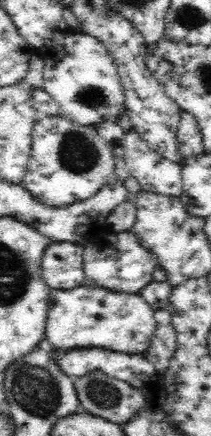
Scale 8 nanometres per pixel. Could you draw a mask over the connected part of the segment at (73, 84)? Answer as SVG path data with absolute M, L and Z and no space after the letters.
M71 32L59 44L49 46L43 58L43 89L61 106L60 115L78 125L95 126L106 119L116 122L126 110L125 93L114 58L96 37Z

